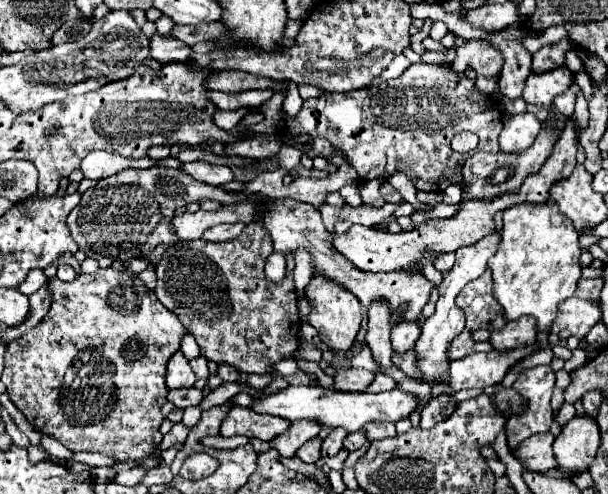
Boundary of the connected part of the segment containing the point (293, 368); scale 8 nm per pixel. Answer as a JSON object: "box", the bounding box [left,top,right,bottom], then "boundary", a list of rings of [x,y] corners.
{"box":[272,358,298,376],"boundary":[[[284,358],[284,360],[280,360],[278,364],[274,364],[272,370],[276,370],[276,372],[282,374],[282,376],[292,376],[292,374],[298,372],[298,364],[296,364],[294,358]]]}

